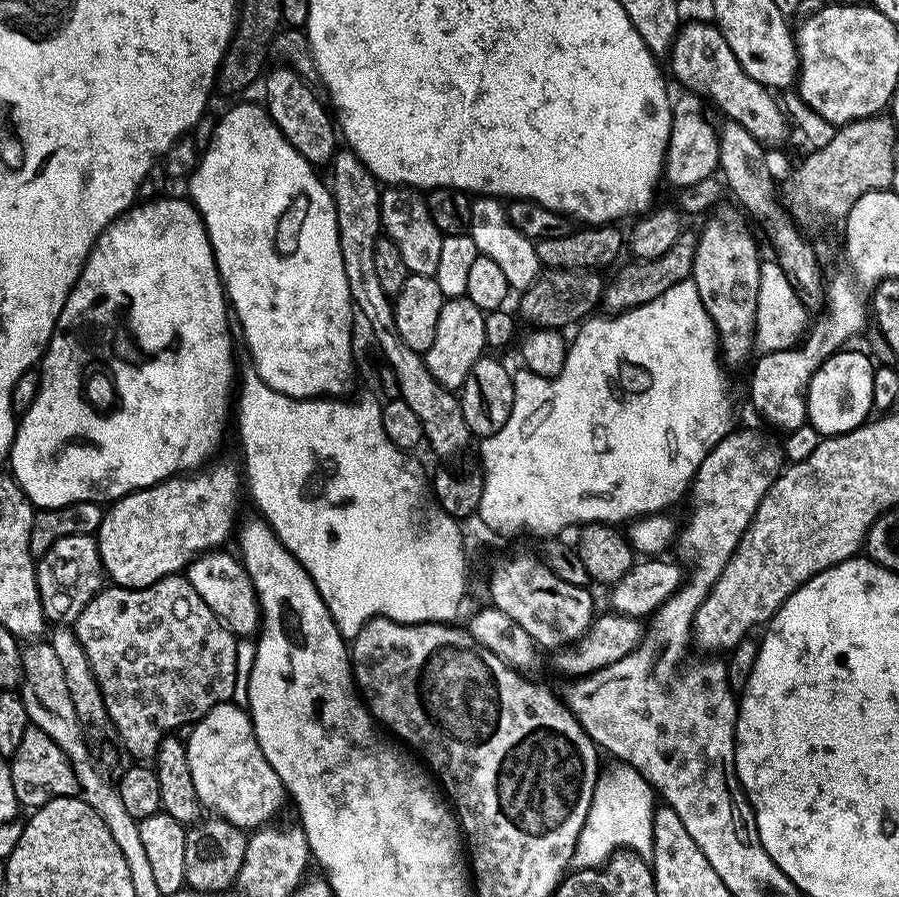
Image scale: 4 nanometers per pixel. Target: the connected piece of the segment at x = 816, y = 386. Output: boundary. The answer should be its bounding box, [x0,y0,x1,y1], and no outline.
[807,348,874,437]

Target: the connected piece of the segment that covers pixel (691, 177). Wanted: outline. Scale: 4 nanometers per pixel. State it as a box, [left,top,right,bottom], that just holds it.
[663,94,720,190]

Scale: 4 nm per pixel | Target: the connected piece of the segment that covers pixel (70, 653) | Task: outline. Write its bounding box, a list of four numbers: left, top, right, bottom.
[50,626,130,778]

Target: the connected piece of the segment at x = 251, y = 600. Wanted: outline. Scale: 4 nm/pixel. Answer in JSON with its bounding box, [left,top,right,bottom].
[186,550,261,638]

